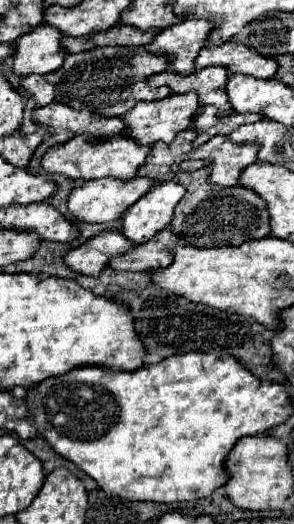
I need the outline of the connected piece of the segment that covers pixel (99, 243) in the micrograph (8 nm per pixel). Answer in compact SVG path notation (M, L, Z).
M105 230L93 238L89 238L85 244L71 248L65 256L63 262L79 274L87 274L87 276L97 276L107 262L117 256L123 254L127 250L131 250L135 244L129 242L127 238L123 238L121 232L113 232L113 230Z

